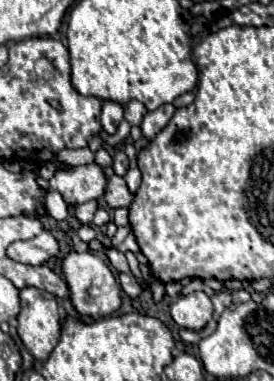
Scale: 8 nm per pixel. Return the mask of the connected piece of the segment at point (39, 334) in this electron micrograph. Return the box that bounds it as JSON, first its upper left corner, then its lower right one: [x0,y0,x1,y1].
[18,286,60,360]

